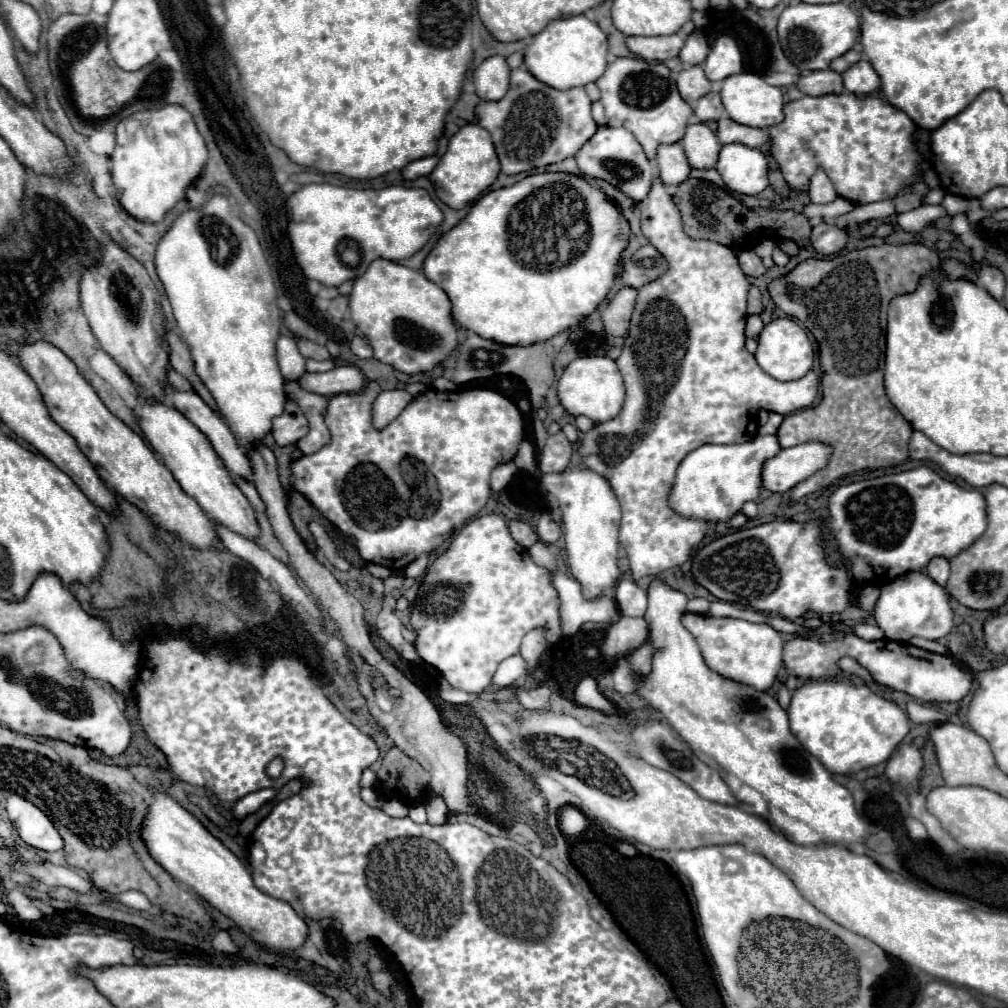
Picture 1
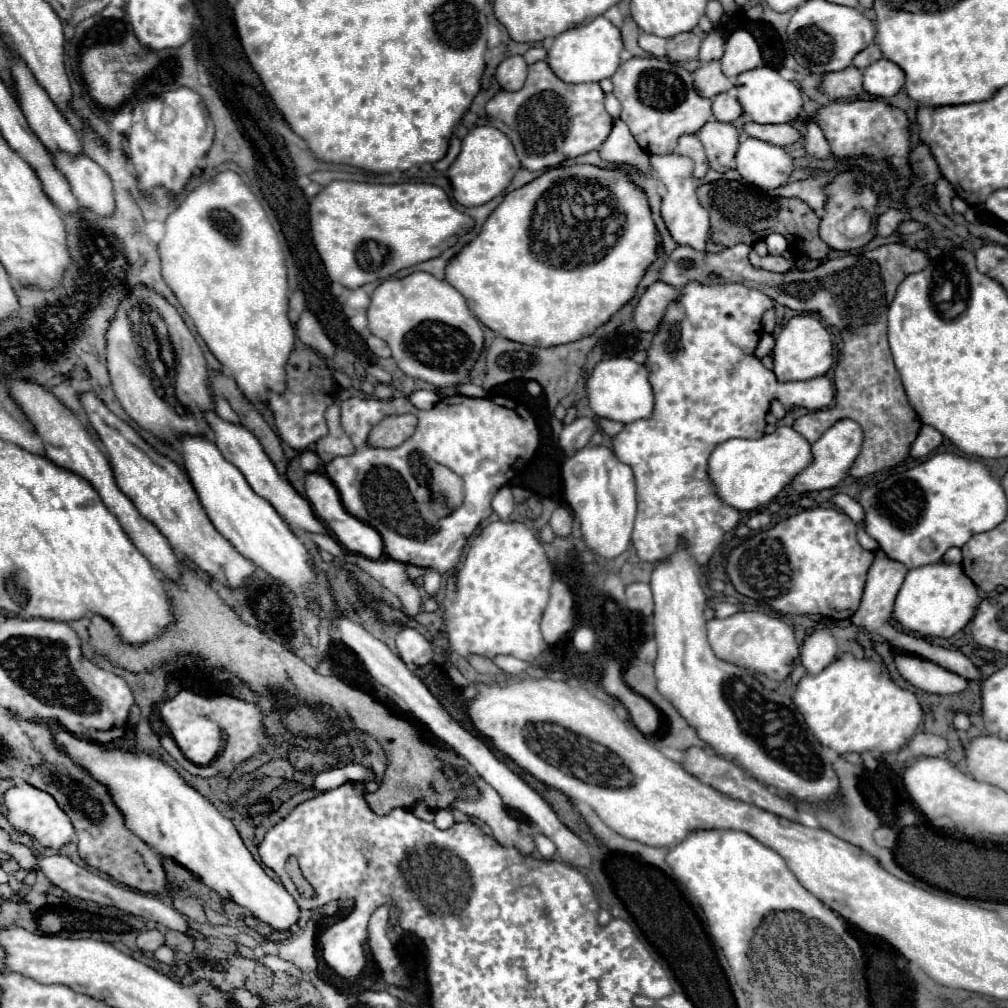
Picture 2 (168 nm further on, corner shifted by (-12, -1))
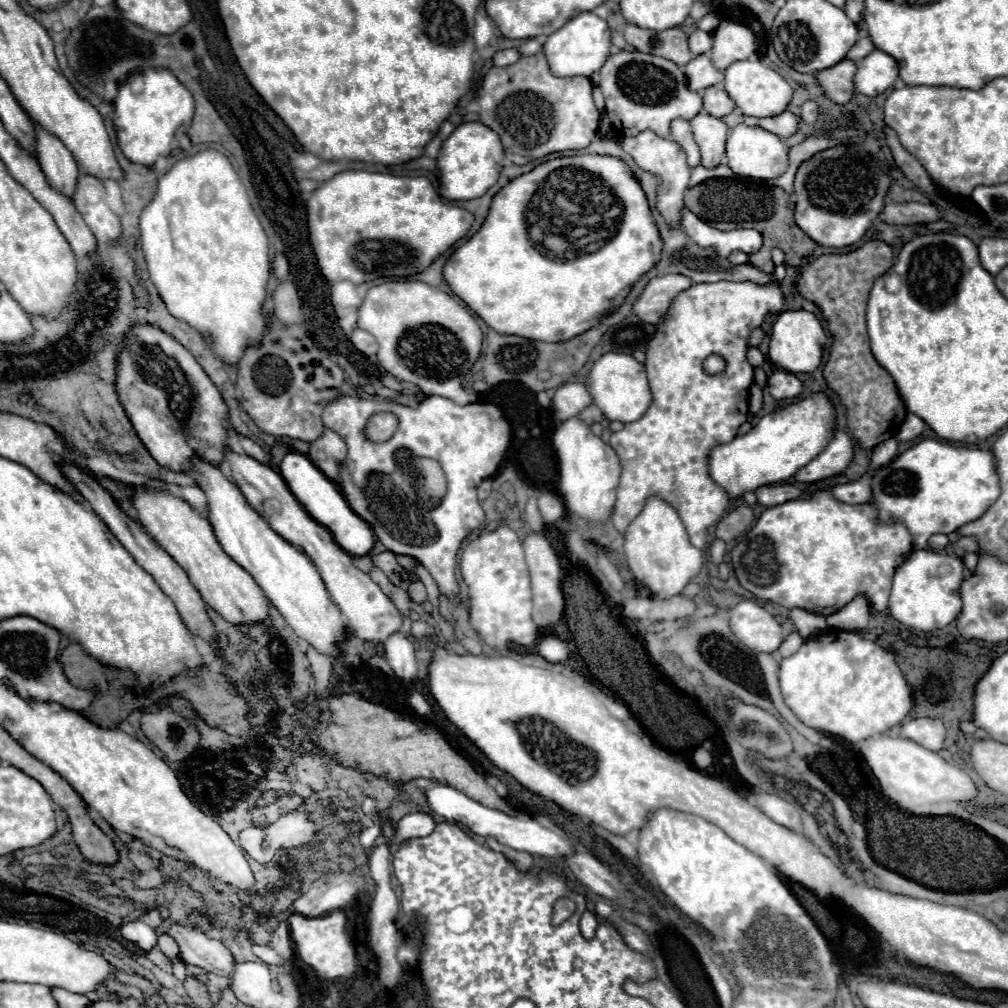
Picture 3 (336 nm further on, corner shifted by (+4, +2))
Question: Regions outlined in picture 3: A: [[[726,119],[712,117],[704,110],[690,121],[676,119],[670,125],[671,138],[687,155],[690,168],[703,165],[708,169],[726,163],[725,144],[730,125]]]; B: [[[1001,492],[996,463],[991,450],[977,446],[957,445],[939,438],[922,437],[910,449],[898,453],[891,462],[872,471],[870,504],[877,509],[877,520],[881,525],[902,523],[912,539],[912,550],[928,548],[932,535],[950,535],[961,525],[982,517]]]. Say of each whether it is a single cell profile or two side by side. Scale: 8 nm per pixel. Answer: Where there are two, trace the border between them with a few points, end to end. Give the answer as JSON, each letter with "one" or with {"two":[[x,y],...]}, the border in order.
{"A":{"two":[[689,122],[691,134],[699,150],[701,164]]},"B":"one"}

